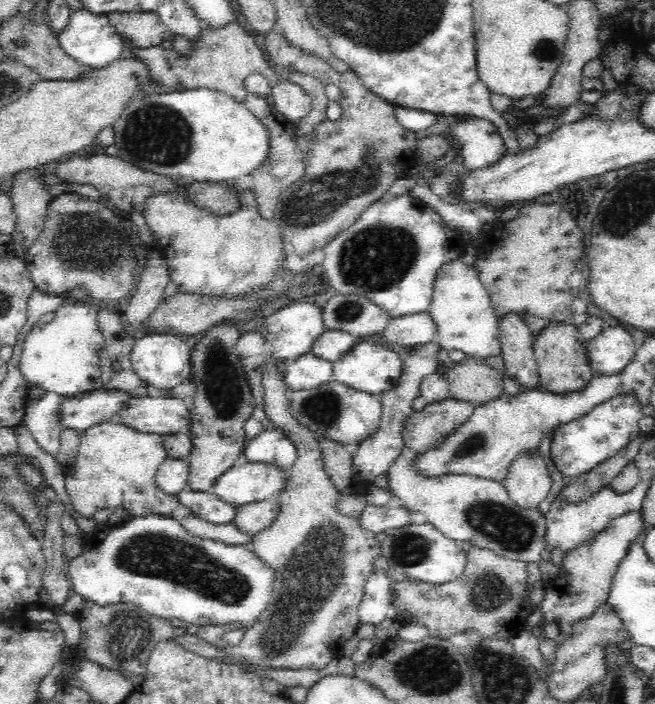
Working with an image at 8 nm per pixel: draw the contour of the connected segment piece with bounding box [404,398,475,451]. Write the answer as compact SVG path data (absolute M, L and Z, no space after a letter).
M450 398L414 411L405 422L405 444L415 451L426 450L430 442L466 422L474 407L469 400Z

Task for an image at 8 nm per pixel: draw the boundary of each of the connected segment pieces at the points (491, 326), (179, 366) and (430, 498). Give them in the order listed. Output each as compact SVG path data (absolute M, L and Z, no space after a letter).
M461 260L442 267L441 272L438 273L437 281L434 283L433 299L428 311L434 319L434 323L438 325L438 334L434 338L438 348L449 351L460 350L460 352L464 352L466 357L481 361L485 358L492 358L492 356L500 356L501 344L498 338L498 316L491 305L489 292L480 280L479 267L474 264L468 266Z
M149 332L148 335L137 340L129 354L133 369L140 378L154 387L166 391L187 381L193 372L191 364L192 347L188 346L181 336L171 333L157 334Z
M401 455L396 457L391 468L386 473L389 479L391 492L395 499L401 502L404 508L421 512L426 516L427 522L432 523L448 538L457 542L471 542L472 545L487 548L502 555L511 561L538 562L544 560L545 532L547 531L546 517L538 506L520 506L510 498L510 493L502 482L497 479L482 478L468 474L450 474L434 480L423 480L412 474L408 460Z

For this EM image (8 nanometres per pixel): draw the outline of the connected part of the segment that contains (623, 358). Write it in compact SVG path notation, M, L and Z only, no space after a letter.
M608 326L601 334L584 342L594 374L618 374L634 358L632 334L620 326Z

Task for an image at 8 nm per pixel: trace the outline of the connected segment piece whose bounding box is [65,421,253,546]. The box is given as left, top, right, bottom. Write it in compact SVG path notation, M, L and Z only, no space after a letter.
M103 422L99 425L91 426L81 431L80 452L76 457L76 462L72 470L65 474L65 491L69 496L68 506L73 508L78 514L85 517L92 517L94 512L100 508L106 508L111 512L115 507L121 505L125 507L129 515L162 513L172 515L181 519L185 527L192 533L201 535L202 538L210 538L220 541L228 546L244 546L253 540L253 534L241 529L236 523L229 525L215 525L203 520L190 517L186 509L182 508L174 497L159 492L155 483L155 475L158 468L167 459L167 450L163 442L163 435L154 434L150 431L136 430L126 422Z

